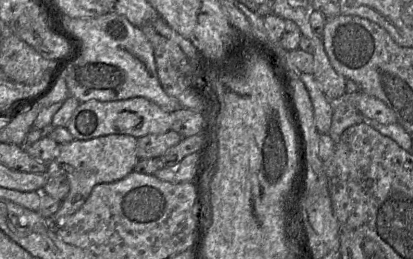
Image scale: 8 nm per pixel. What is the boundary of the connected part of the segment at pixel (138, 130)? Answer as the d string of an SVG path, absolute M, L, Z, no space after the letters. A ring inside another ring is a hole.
M144 97L118 101L89 100L80 102L66 128L75 139L89 140L111 134L126 134L140 138L147 134L162 134L172 129L172 116Z

